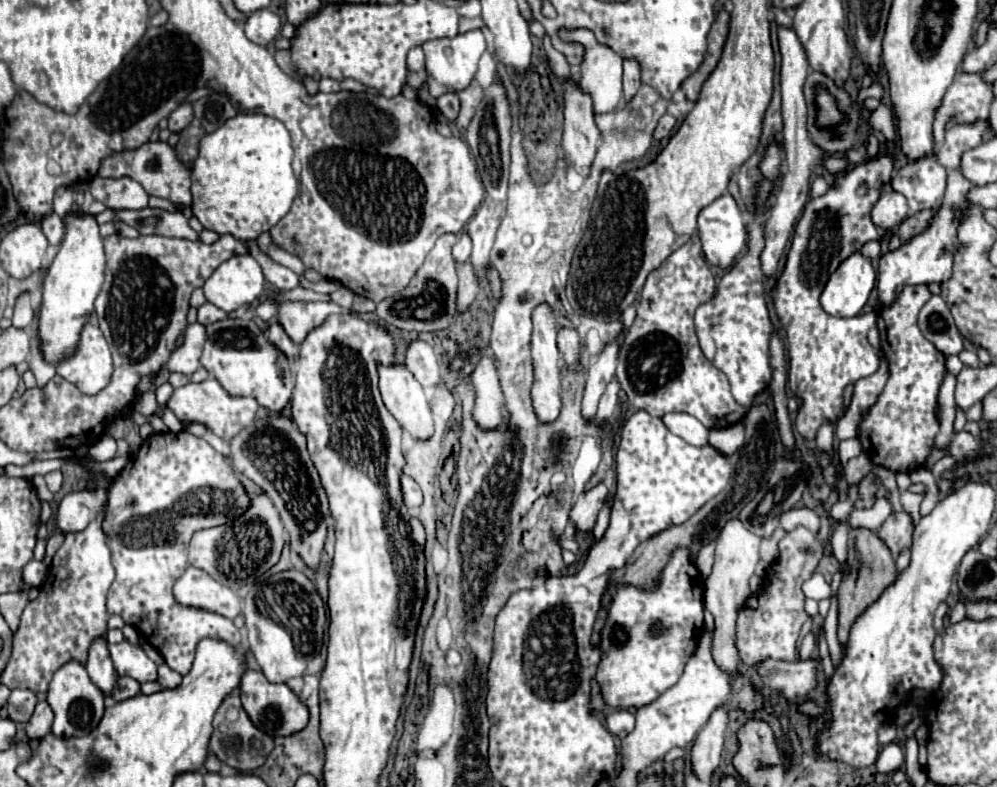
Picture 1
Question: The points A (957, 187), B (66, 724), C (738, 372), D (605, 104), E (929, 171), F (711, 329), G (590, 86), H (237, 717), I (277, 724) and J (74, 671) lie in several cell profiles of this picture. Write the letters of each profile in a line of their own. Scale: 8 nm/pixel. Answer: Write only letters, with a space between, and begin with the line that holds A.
A
B J
C F
D G
E
H
I

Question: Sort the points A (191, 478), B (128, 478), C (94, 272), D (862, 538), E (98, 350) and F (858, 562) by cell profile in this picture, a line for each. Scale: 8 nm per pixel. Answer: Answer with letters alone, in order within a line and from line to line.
A B
C
D F
E

